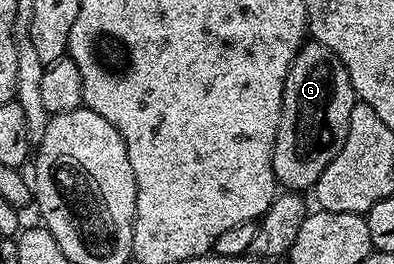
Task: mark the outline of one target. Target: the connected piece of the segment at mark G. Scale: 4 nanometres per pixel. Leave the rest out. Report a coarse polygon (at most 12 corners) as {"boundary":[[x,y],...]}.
{"boundary":[[305,41],[284,81],[274,176],[311,191],[357,104],[346,68]]}

